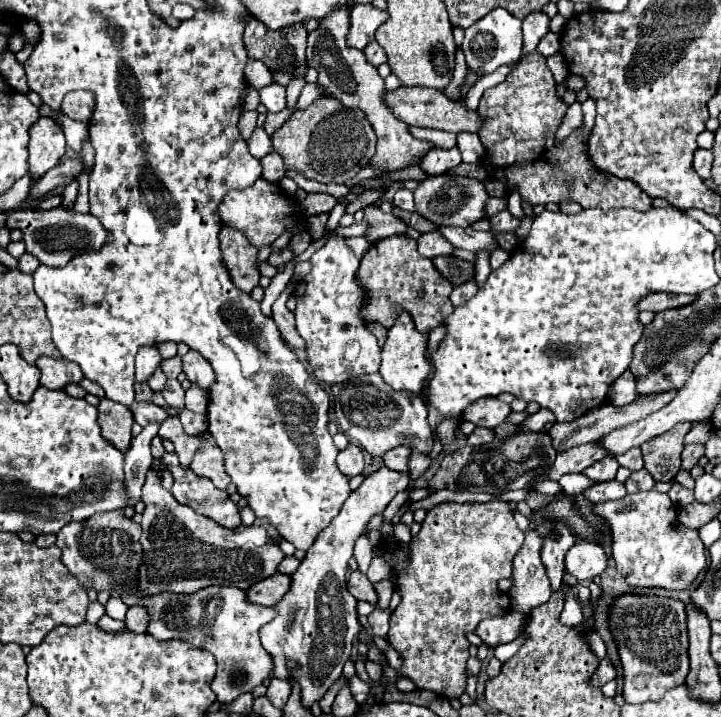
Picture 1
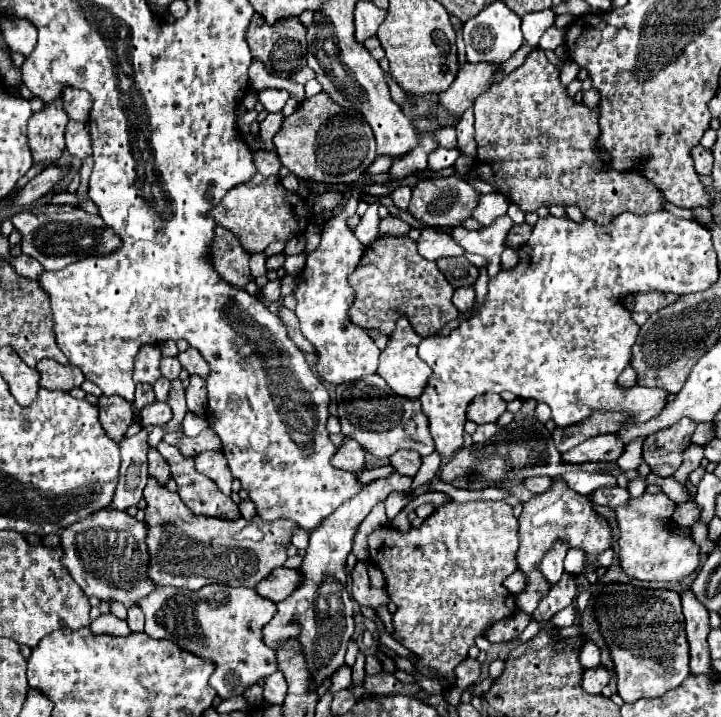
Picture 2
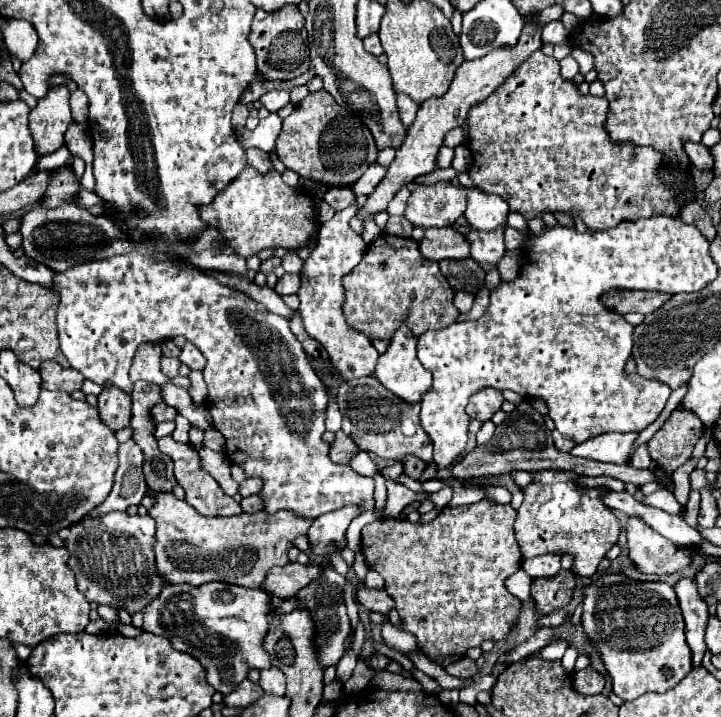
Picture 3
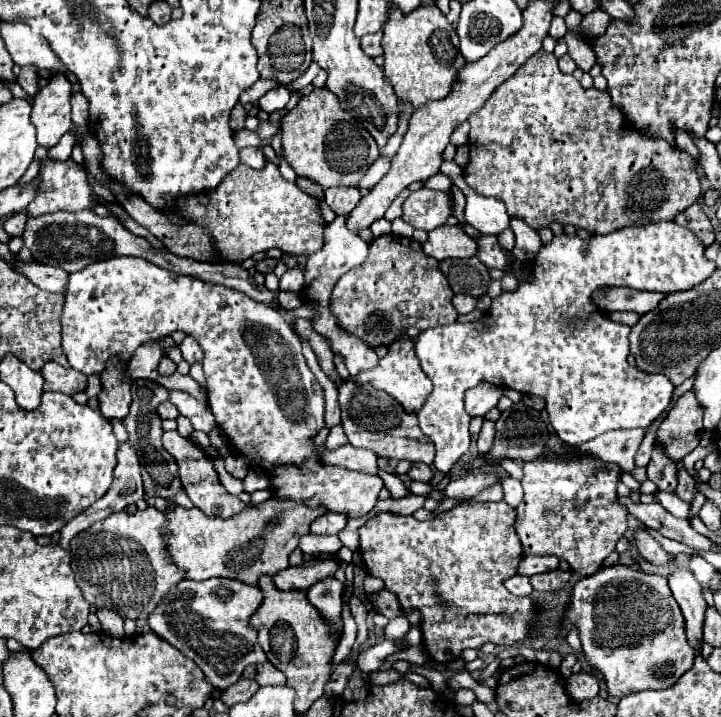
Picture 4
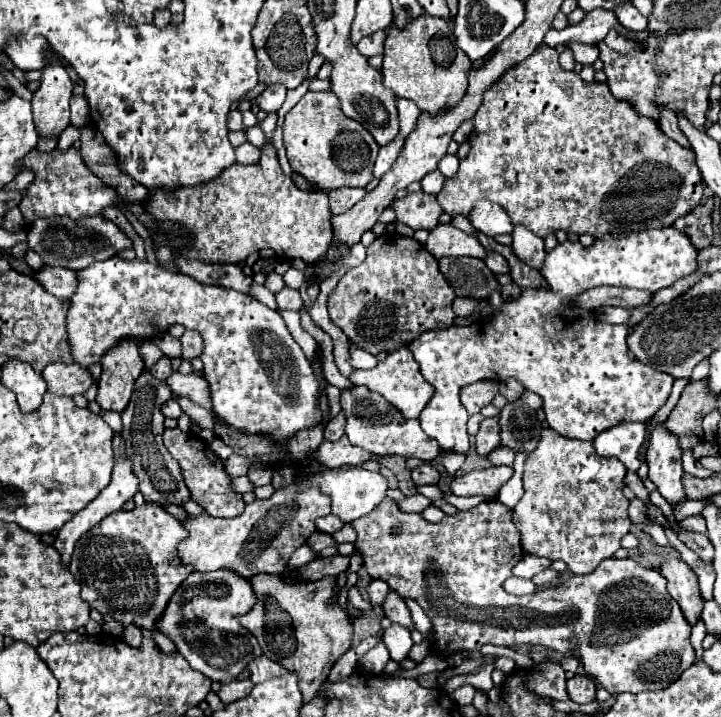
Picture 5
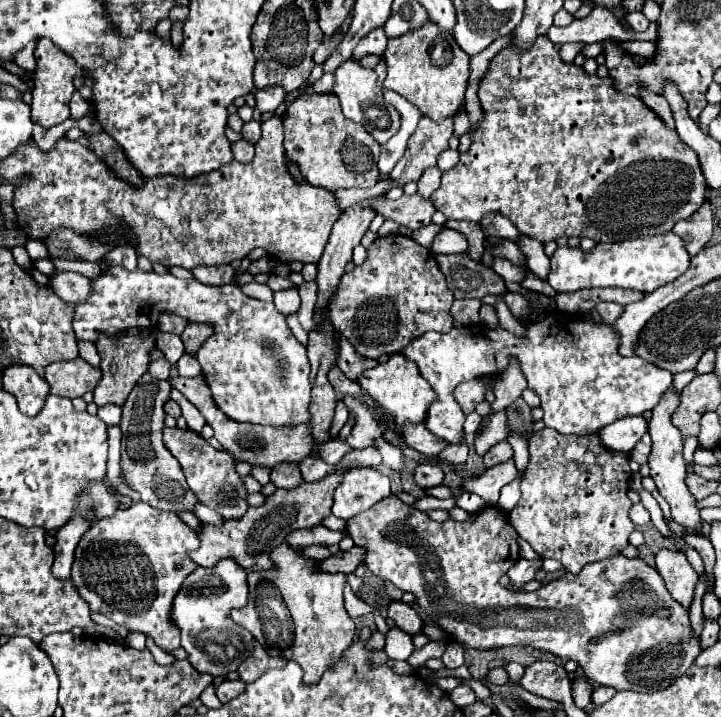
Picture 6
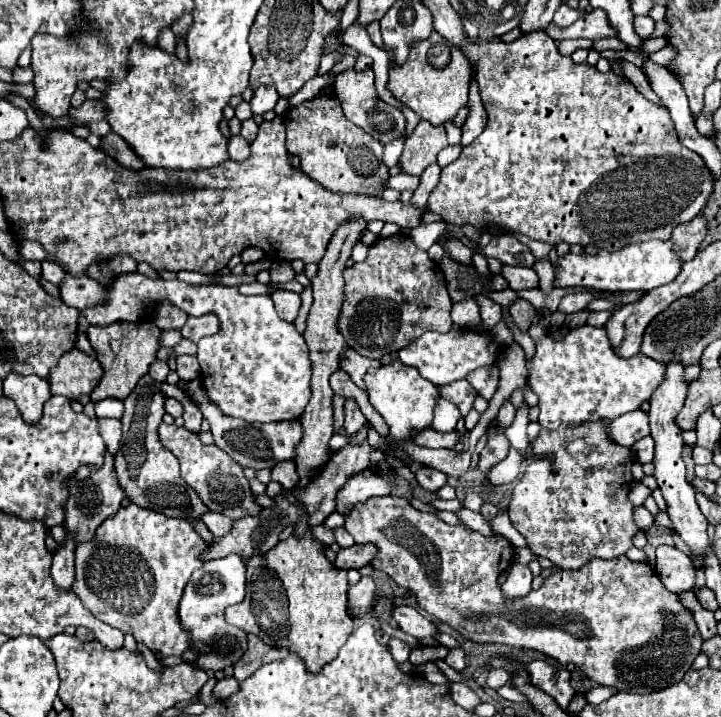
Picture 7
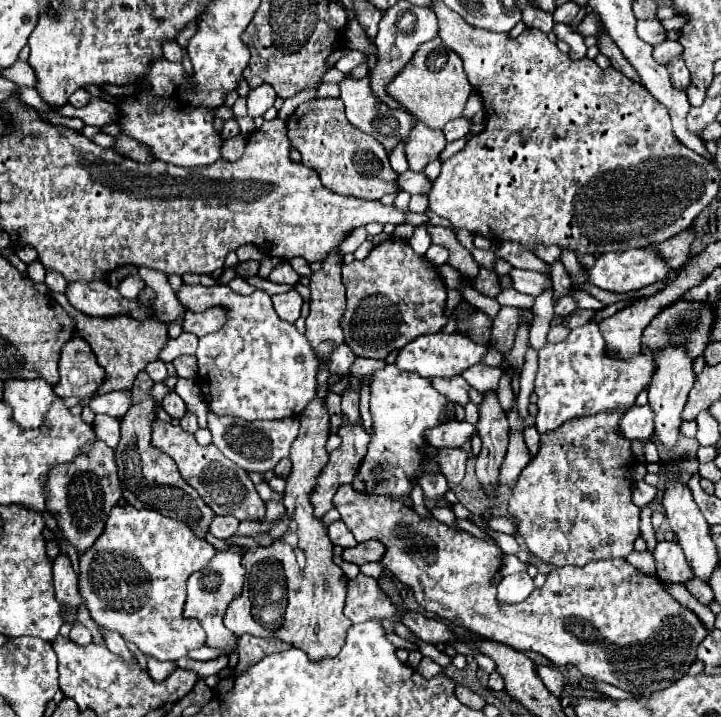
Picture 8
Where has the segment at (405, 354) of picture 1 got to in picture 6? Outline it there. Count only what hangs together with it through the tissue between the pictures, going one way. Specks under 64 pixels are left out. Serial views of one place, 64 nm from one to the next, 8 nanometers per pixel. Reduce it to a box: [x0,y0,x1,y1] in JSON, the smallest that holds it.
[356,352,436,430]

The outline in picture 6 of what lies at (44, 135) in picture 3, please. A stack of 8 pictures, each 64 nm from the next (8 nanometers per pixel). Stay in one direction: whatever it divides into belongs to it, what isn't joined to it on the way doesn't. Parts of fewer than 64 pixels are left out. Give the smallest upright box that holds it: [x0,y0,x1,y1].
[32,38,84,128]

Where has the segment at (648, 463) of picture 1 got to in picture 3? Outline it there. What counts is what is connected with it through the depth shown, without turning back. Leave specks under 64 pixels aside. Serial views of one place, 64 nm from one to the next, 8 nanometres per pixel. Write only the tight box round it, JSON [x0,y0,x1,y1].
[646,410,702,474]

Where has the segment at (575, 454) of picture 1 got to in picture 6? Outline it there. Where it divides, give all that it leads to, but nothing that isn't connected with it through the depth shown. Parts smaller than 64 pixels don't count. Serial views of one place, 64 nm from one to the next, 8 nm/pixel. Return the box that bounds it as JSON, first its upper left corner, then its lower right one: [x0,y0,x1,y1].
[600,416,648,472]

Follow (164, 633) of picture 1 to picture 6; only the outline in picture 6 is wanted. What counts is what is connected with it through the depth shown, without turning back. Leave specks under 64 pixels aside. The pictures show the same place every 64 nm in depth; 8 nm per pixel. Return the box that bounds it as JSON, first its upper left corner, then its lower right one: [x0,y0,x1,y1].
[172,560,254,676]

